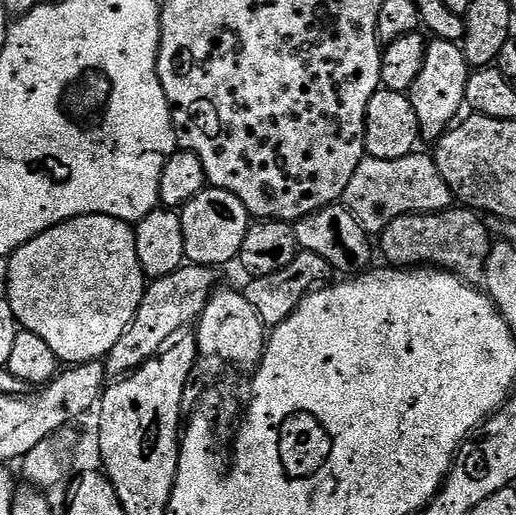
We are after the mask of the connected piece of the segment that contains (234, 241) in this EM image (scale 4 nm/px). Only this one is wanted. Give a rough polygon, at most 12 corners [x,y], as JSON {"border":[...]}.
{"border":[[205,188],[183,207],[184,256],[221,268],[250,225],[234,192]]}

